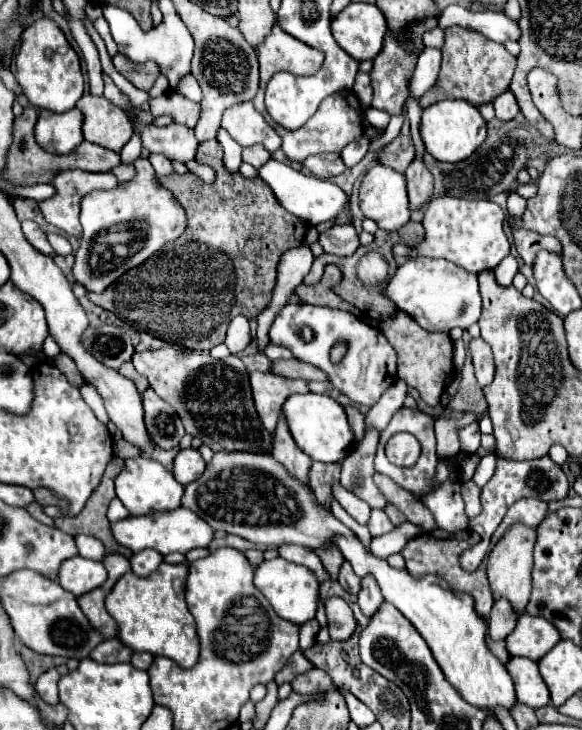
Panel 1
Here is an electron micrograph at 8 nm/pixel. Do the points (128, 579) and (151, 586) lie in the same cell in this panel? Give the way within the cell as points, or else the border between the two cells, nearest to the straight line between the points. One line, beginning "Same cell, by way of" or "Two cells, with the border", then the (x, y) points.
Same cell, by way of (139, 585)

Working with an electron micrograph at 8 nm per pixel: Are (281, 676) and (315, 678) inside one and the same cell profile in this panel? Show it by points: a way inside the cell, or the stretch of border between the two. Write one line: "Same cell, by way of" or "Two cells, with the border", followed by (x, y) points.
Two cells, with the border (291, 682), (298, 675), (301, 675), (302, 673), (305, 673), (306, 671), (313, 669), (314, 667)

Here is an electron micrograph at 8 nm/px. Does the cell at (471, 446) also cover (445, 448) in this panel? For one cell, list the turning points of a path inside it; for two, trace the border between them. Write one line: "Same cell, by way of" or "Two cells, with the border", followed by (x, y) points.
Two cells, with the border (461, 451), (459, 437), (457, 434), (458, 429), (460, 427), (471, 424), (471, 422), (478, 421)

